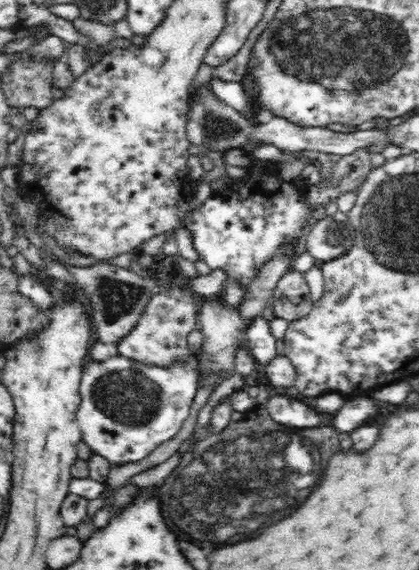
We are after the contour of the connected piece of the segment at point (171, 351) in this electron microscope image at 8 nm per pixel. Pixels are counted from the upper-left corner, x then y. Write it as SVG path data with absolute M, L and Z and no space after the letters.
M168 282L166 288L160 294L152 296L145 307L146 312L139 316L135 327L113 347L114 352L131 361L141 362L147 366L158 366L160 369L168 369L178 362L190 361L192 354L188 350L186 338L188 332L196 330L198 318L194 294L182 286L176 286L174 282Z

